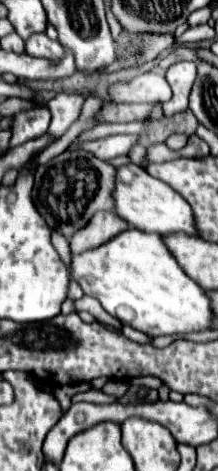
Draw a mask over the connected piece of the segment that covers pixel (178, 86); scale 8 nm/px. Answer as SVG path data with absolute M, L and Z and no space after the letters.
M186 60L176 62L166 70L166 76L168 76L166 80L172 88L172 98L166 104L162 104L162 110L164 110L164 116L174 116L188 108L188 96L190 96L194 80L198 76L196 64L186 62Z

